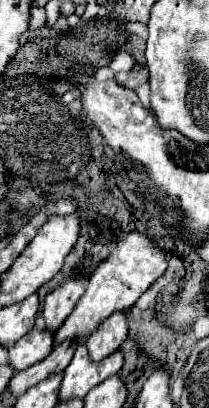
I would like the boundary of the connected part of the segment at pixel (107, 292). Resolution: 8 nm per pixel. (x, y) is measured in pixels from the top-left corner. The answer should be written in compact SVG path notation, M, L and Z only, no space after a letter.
M127 232L119 236L117 248L111 252L111 256L101 262L95 272L91 274L89 282L87 282L87 290L85 294L79 298L75 310L71 312L71 316L63 322L63 326L55 332L53 336L53 348L59 346L65 340L73 340L77 344L85 344L85 340L97 330L97 326L109 318L115 312L123 312L129 310L135 300L149 290L149 286L163 276L167 268L167 260L163 250L151 242L149 238L141 236L139 232Z

